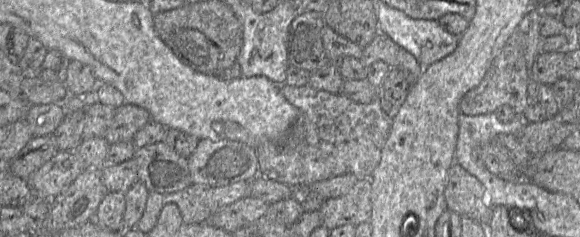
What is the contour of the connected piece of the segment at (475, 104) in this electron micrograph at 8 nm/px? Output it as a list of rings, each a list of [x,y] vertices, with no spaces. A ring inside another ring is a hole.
[[[516,33],[510,38],[502,51],[493,60],[481,83],[468,91],[459,103],[459,110],[465,115],[495,113],[503,105],[511,106],[517,116],[523,116],[529,105],[528,82],[529,70],[524,57],[525,34]]]

